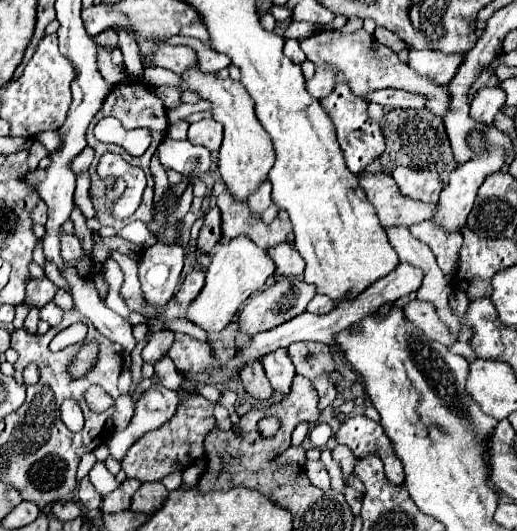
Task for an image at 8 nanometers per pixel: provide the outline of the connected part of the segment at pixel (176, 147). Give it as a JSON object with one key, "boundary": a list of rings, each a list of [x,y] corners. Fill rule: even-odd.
{"boundary":[[[165,138],[159,146],[159,158],[165,168],[171,168],[181,176],[199,176],[211,166],[211,152],[189,140]]]}

